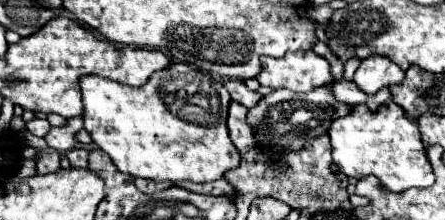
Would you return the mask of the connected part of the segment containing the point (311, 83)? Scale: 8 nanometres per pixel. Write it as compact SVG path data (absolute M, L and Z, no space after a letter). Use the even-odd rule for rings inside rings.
M298 50L298 52L288 52L284 58L262 58L264 70L258 74L258 82L262 86L270 86L274 90L286 88L292 92L310 92L318 86L324 86L332 82L330 66L324 58L314 54L312 50Z

